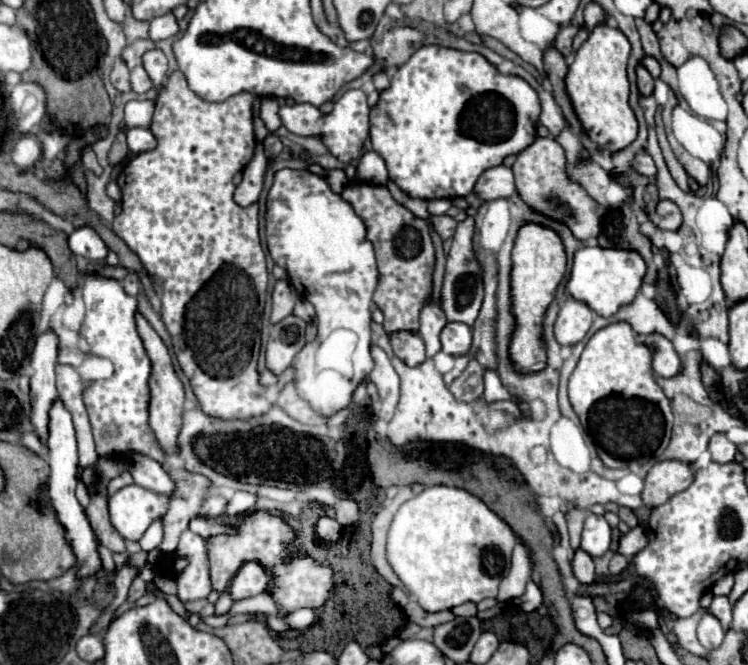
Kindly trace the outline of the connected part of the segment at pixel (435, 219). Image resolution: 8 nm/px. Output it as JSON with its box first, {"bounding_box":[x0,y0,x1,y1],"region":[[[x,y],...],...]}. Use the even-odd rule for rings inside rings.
{"bounding_box":[431,214,457,240],"region":[[[443,214],[443,216],[431,216],[431,224],[433,224],[433,228],[437,230],[437,234],[439,234],[443,240],[453,238],[455,228],[457,228],[457,222],[455,222],[451,216],[447,216],[447,214]]]}

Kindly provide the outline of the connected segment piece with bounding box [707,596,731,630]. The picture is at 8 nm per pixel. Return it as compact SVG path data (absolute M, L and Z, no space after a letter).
M715 596L707 610L713 610L713 614L719 618L719 622L723 624L725 630L729 628L729 624L731 624L731 602L727 596Z

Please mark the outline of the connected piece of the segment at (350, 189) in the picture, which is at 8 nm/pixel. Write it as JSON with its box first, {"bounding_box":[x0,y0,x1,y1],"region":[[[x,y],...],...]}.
{"bounding_box":[341,182,435,332],"region":[[[351,182],[341,196],[353,206],[355,214],[367,226],[367,238],[375,246],[379,282],[373,294],[373,302],[385,314],[385,330],[411,330],[417,332],[419,312],[425,300],[431,296],[431,276],[435,266],[435,250],[425,220],[417,218],[405,206],[401,206],[385,186],[371,186],[363,182]]]}

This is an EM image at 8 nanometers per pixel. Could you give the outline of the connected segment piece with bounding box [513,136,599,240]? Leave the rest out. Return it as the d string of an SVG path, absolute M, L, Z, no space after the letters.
M553 136L537 138L529 148L519 152L517 162L513 164L513 174L515 174L515 184L517 184L519 196L531 208L535 208L555 220L563 220L579 240L587 240L587 238L599 234L599 206L593 198L587 196L587 192L579 184L575 184L567 178L565 152L555 142Z

